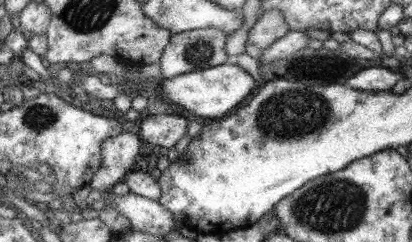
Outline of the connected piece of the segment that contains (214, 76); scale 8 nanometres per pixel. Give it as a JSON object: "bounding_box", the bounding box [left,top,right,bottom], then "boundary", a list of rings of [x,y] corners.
{"bounding_box":[161,64,263,119],"boundary":[[[224,64],[206,70],[194,70],[189,74],[177,75],[177,77],[164,78],[161,85],[166,97],[188,109],[198,117],[210,119],[224,118],[234,113],[240,105],[243,105],[253,93],[260,87],[263,80],[252,77],[248,72],[234,64]]]}

